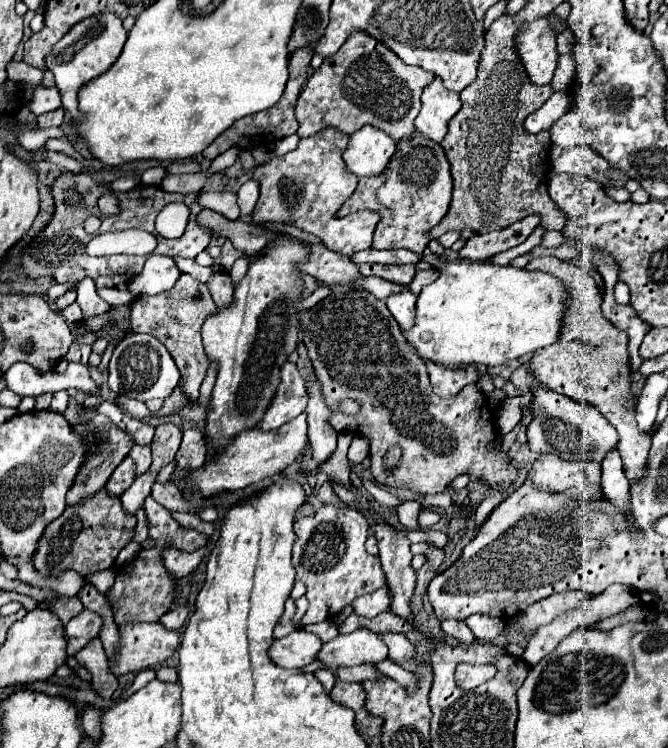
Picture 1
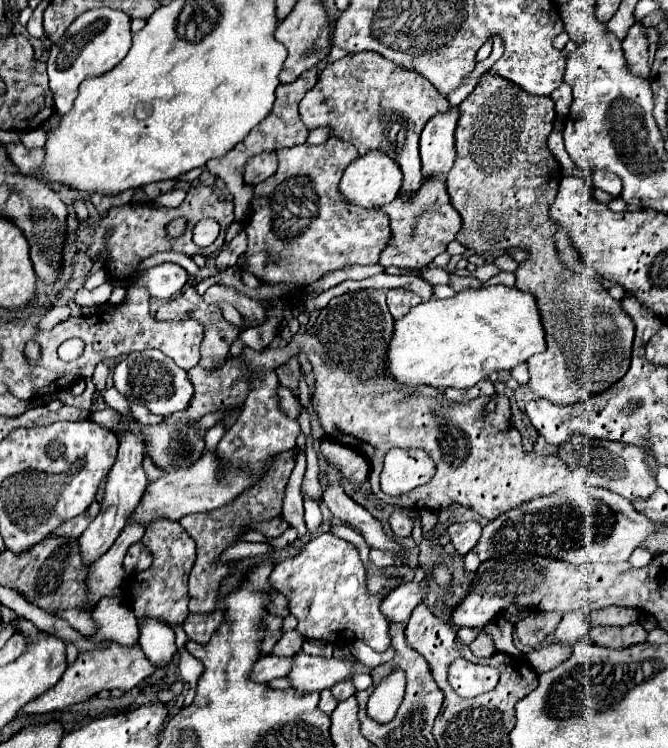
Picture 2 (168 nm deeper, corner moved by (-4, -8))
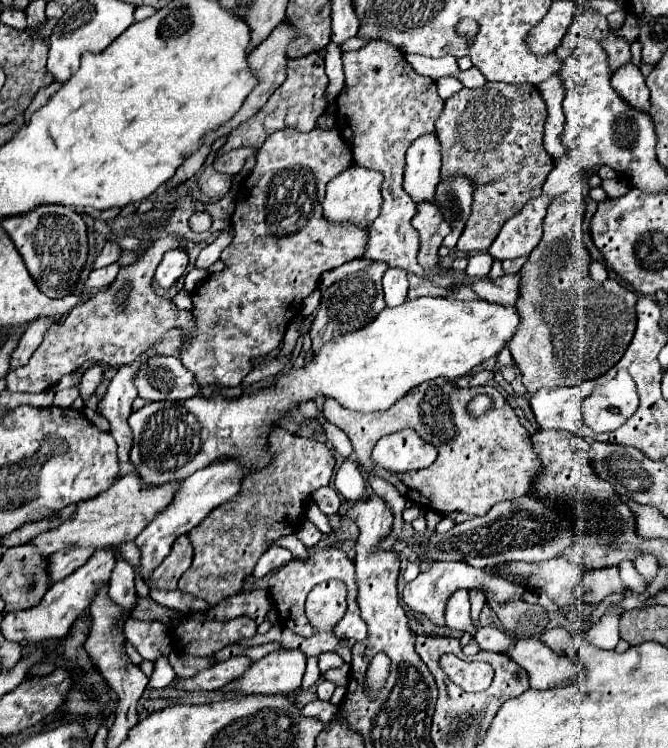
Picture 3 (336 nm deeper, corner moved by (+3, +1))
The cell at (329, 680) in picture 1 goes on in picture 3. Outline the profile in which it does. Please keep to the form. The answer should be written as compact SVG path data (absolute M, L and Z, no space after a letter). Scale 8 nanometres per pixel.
M315 699L315 701L307 703L301 711L303 711L303 713L301 713L303 717L313 717L313 719L319 719L323 725L327 725L327 721L331 723L333 715L337 713L337 707L335 707L333 703L329 703L329 701L319 701L319 699Z

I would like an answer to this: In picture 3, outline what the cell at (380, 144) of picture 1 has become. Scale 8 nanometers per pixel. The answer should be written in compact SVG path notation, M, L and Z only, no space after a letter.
M351 165L347 171L331 179L331 183L327 185L327 195L323 201L323 217L329 223L353 223L355 227L361 229L371 227L383 203L379 195L379 183L381 183L381 175L377 171L367 171L365 167Z

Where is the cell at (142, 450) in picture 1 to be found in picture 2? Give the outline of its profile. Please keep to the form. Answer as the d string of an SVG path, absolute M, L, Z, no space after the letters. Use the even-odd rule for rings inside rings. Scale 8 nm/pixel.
M168 518L154 520L146 528L142 544L146 548L150 548L154 562L148 570L128 576L130 608L134 610L138 624L142 624L144 618L156 618L164 624L180 626L188 616L188 600L190 600L188 574L196 560L196 544L178 522L168 520ZM130 592L132 592L132 596L130 596Z

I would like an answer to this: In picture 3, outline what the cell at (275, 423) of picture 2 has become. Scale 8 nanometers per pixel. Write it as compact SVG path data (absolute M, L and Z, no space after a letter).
M217 461L213 465L209 465L207 469L201 469L197 473L193 473L189 479L185 479L177 493L175 499L161 511L157 513L157 517L133 539L133 543L137 545L139 553L141 553L141 563L139 563L139 577L143 581L147 581L151 577L151 571L155 571L159 567L159 563L163 563L163 559L169 555L171 545L177 537L187 535L191 529L195 529L215 507L219 507L221 503L229 501L231 497L235 497L239 493L241 487L241 475L243 469L231 461Z

